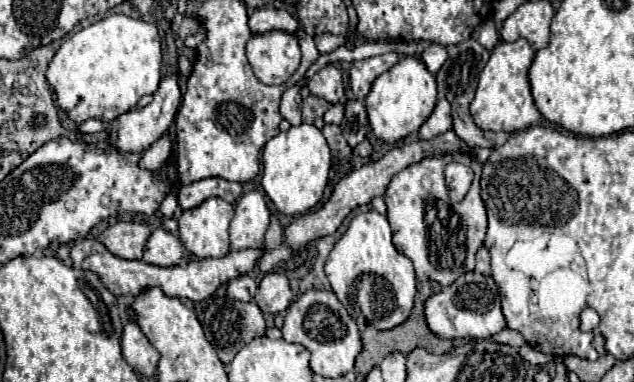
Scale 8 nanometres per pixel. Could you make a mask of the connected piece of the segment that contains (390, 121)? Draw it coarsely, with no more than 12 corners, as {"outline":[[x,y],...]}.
{"outline":[[416,57],[382,73],[366,97],[372,133],[396,143],[436,105]]}

